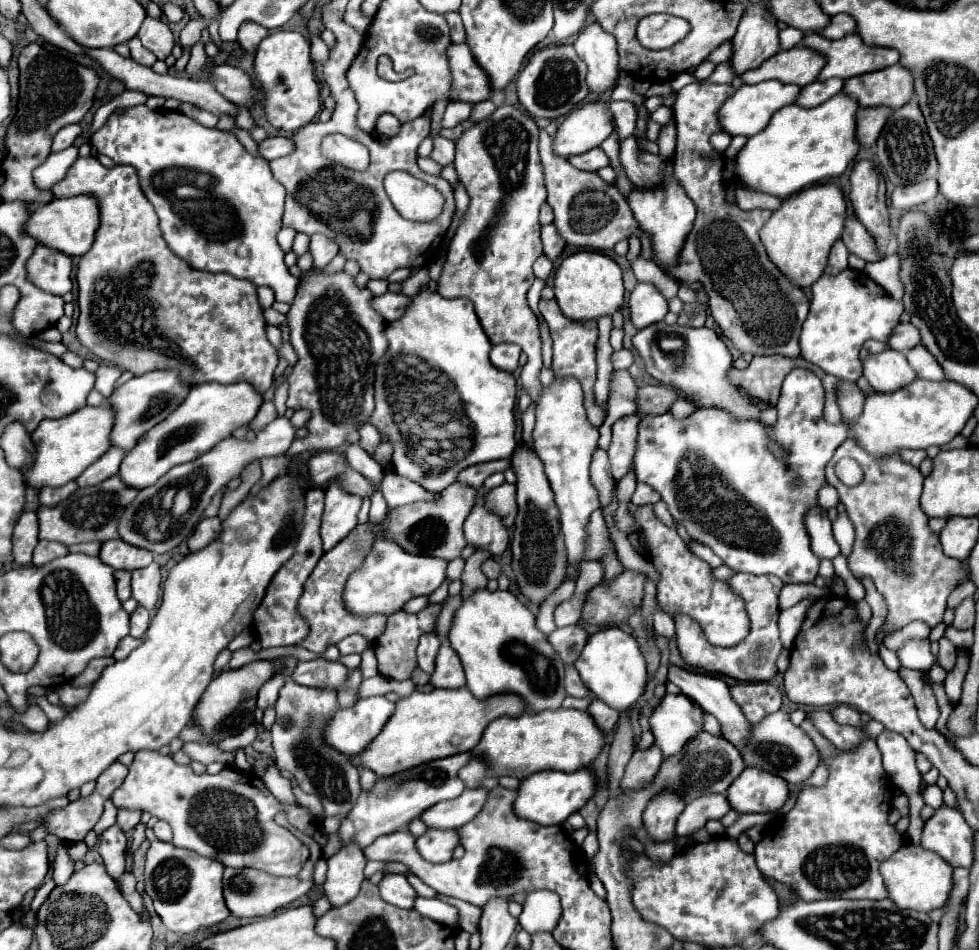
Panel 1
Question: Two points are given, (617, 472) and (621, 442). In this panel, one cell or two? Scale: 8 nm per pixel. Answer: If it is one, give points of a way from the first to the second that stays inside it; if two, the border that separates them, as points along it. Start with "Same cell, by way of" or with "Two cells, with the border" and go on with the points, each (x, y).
Same cell, by way of (625, 455)

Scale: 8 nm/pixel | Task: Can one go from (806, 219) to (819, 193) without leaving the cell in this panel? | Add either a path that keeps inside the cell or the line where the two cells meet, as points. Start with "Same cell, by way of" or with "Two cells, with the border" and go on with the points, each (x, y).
Same cell, by way of (804, 218)

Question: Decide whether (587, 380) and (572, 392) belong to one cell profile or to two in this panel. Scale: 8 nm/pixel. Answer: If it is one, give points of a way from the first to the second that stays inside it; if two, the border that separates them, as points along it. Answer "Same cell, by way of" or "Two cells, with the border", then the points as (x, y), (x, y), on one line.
Two cells, with the border (556, 377), (574, 376), (574, 378), (580, 381), (584, 391), (584, 406), (586, 407), (589, 423), (598, 429)

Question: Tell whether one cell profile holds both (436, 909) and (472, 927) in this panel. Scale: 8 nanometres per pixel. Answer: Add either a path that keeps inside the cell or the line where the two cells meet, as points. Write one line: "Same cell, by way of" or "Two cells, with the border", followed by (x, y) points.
Two cells, with the border (437, 897), (439, 899), (442, 899), (444, 902), (447, 902), (448, 904), (455, 906), (458, 909), (458, 912), (460, 913), (460, 929)

